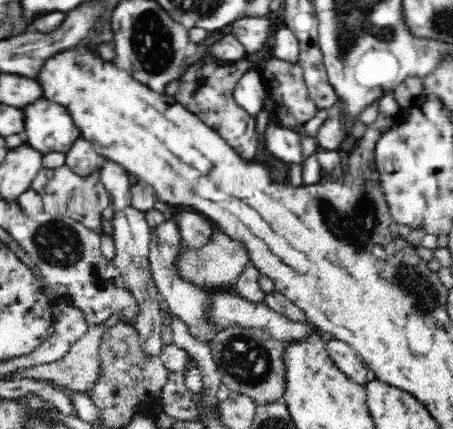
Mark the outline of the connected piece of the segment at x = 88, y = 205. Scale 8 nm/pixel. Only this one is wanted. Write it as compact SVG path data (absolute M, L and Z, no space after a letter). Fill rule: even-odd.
M66 164L60 166L60 168L43 168L38 174L38 178L35 182L32 182L31 189L35 190L44 203L44 212L58 213L70 217L80 224L86 226L86 228L94 231L94 233L102 234L102 212L110 206L114 207L112 203L112 194L108 191L108 188L104 187L102 181L102 172L100 169L93 171L90 174L79 174L74 172Z

